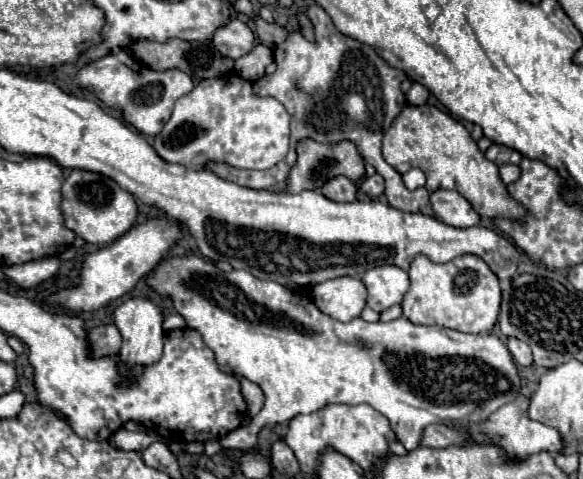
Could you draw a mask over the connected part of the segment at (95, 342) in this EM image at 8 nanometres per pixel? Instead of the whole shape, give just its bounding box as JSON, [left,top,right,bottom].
[88,325,122,357]

